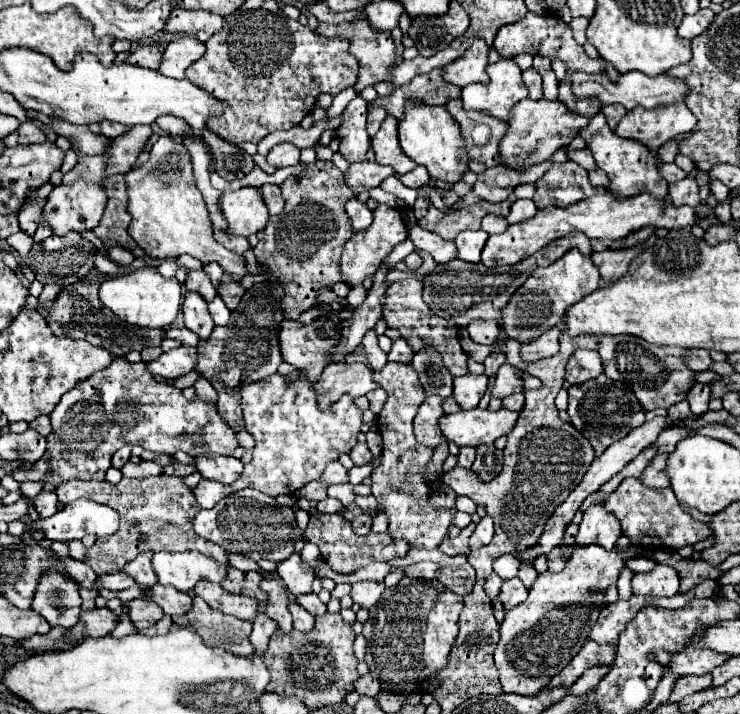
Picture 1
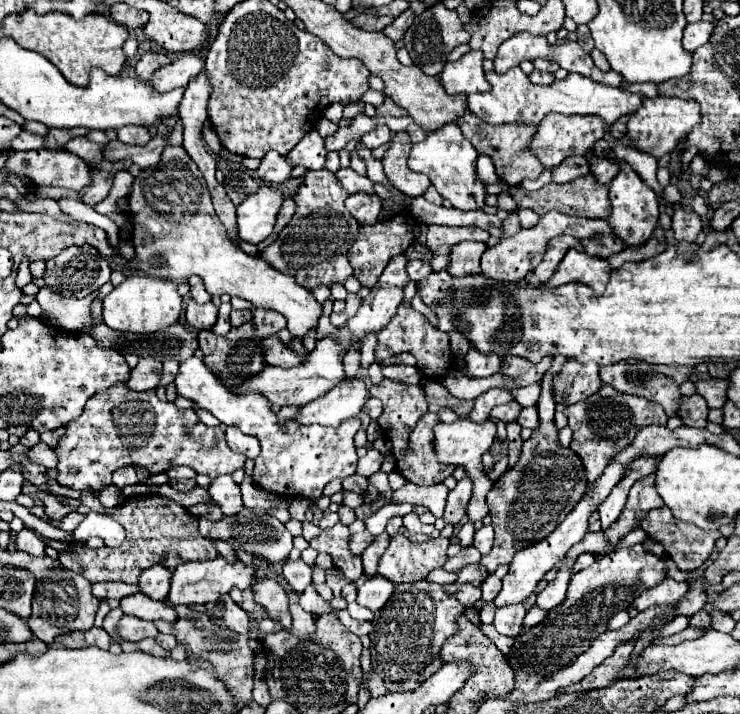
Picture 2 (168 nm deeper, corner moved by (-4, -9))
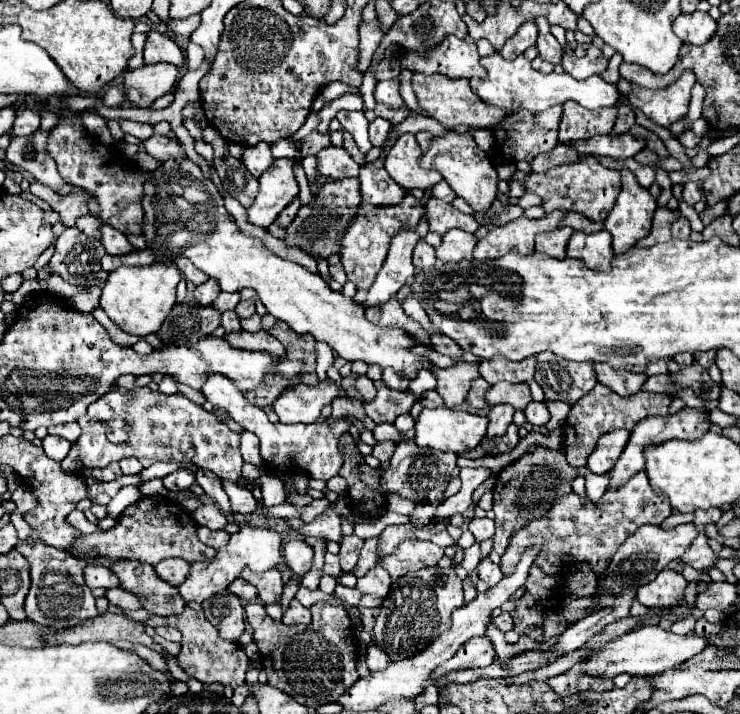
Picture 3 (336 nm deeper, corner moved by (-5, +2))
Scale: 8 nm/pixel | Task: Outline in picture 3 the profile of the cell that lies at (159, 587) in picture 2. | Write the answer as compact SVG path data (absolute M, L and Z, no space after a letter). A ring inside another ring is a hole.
M164 559L156 565L156 571L166 583L180 585L186 579L186 575L190 573L190 563L182 561L182 559Z

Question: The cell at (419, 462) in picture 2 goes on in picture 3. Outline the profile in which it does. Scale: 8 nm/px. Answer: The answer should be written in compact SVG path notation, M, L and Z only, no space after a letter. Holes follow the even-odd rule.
M346 433L340 439L340 449L342 449L340 453L344 455L344 463L342 463L342 469L338 475L344 477L348 483L346 501L354 515L360 515L360 517L376 515L374 511L384 507L382 503L386 501L386 495L390 495L390 493L412 499L416 505L414 511L408 515L410 521L406 525L386 527L382 531L382 535L378 539L378 557L380 559L394 553L394 549L400 543L404 543L408 539L414 541L416 539L414 527L424 527L436 519L436 509L444 501L444 491L450 483L450 473L456 467L456 453L438 453L434 449L418 449L418 445L414 445L414 441L404 441L404 447L396 447L396 453L394 453L388 469L372 469L364 463L364 457L358 453L356 443L350 433Z

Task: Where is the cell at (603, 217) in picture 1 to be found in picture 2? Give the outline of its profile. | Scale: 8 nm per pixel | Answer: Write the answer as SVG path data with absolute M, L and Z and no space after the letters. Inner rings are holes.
M551 210L545 216L541 216L539 222L533 228L521 228L515 236L501 238L501 242L497 246L487 248L483 258L481 258L481 270L483 270L483 274L487 278L497 280L497 282L517 282L517 280L523 280L543 260L547 242L551 238L555 238L555 236L561 236L561 234L575 236L577 240L589 240L589 238L601 236L601 234L613 236L613 228L609 226L609 222L605 218L593 220L593 218L581 218L581 216L567 216L567 214L561 214L557 210Z

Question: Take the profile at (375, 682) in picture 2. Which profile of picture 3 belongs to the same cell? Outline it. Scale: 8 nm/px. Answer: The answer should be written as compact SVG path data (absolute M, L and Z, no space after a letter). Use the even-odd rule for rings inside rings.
M370 645L368 653L366 653L366 663L370 671L382 671L388 665L388 655L378 647L378 645Z

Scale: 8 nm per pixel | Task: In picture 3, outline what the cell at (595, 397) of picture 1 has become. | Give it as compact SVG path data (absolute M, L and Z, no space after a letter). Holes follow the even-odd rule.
M598 383L586 397L582 397L582 401L578 401L578 405L574 405L570 409L570 413L562 425L566 461L570 461L572 467L586 467L586 457L594 451L598 437L602 437L604 433L616 431L616 429L632 431L638 421L642 421L650 415L666 415L670 403L672 403L670 397L660 395L660 393L646 393L646 391L638 391L630 397L616 397L614 391L610 391Z

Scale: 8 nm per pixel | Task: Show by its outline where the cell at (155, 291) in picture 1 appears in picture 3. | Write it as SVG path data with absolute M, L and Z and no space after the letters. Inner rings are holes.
M146 265L146 267L118 267L114 269L100 297L100 307L104 313L126 333L146 337L156 333L176 303L176 285L180 283L180 271L174 265Z

